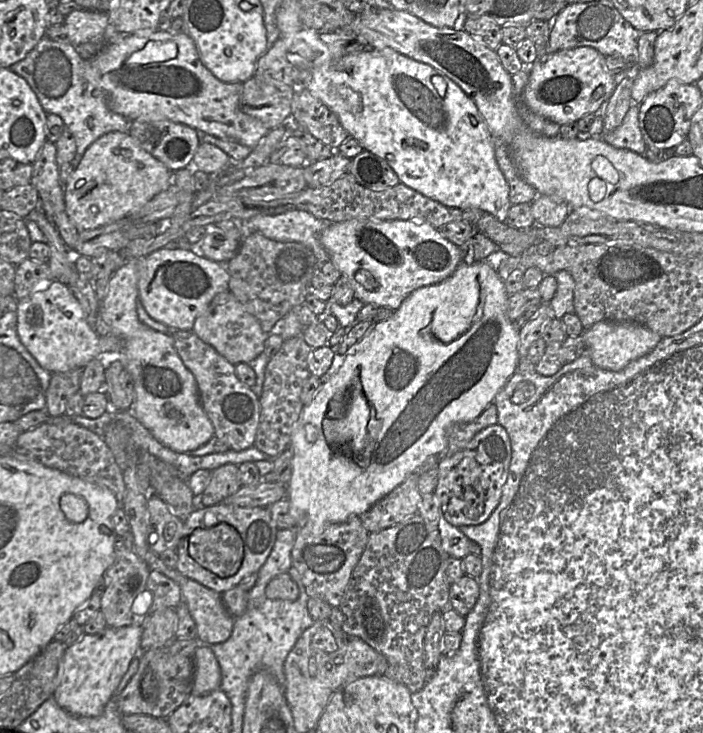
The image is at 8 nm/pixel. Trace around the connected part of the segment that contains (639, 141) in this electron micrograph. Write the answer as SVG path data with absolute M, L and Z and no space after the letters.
M632 104L620 126L613 131L603 131L602 138L616 148L628 149L643 155L647 145L639 126L639 107L640 104Z

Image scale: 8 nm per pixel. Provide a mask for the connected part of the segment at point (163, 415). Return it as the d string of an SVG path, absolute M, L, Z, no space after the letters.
M129 258L113 273L100 312L111 334L124 341L117 358L134 381L135 399L130 411L161 444L187 453L206 444L214 436L214 428L200 403L196 379L174 348L172 335L155 331L138 318L138 259Z

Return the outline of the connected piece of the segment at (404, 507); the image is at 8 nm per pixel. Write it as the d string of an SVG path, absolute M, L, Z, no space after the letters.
M413 473L359 517L369 533L377 532L416 514L421 500L418 475Z

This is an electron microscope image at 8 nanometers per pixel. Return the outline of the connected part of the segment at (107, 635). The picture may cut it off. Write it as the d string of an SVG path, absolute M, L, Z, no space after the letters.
M107 627L103 632L89 635L69 646L59 664L59 685L53 698L71 714L83 717L101 715L131 661L140 653L142 627Z

